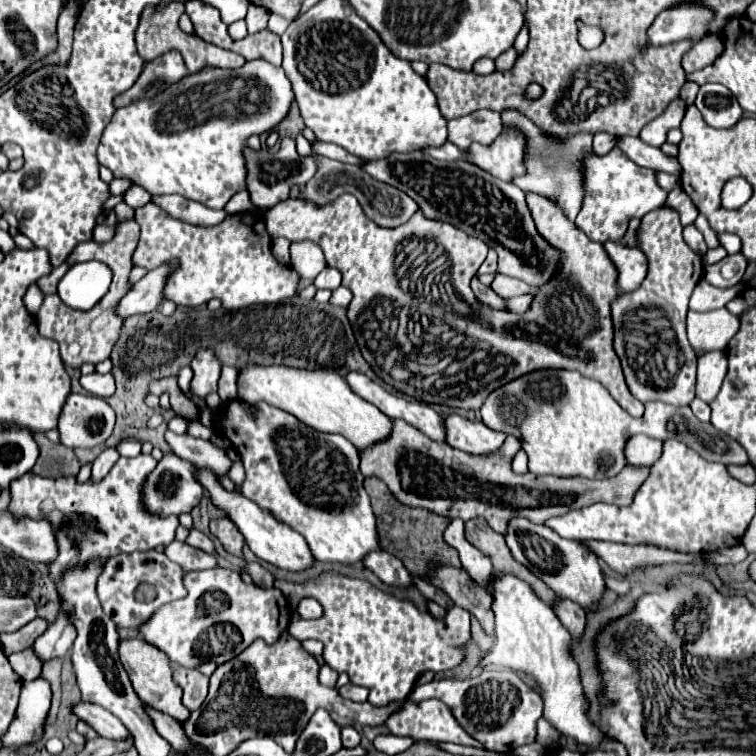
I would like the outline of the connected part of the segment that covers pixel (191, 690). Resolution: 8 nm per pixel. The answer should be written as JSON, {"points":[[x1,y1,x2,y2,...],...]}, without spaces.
{"points":[[180,667,180,671,174,669,172,675,174,683,178,683,178,687,182,687,184,691,182,697,184,707,188,707,188,711,196,711,208,695,208,677,204,677,196,669,184,669,184,667]]}

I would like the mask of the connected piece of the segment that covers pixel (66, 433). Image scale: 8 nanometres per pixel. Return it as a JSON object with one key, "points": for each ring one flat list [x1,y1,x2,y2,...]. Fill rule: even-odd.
{"points":[[68,395,58,417,60,443,72,449,92,449,104,443,114,429,114,411,94,395]]}

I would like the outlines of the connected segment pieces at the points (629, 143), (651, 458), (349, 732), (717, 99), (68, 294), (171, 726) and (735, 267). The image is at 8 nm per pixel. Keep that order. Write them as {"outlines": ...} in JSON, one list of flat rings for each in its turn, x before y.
{"outlines":[[[628,137,628,139,618,139,616,145,640,167,646,169,658,169,658,171,668,171,672,175,680,175,680,165,676,159,672,157,664,157,662,151,658,151,656,147,646,145,640,137]],[[634,435,624,445,624,457,626,465,632,467,652,467,662,455,662,441,646,437,646,435]],[[344,727,342,729,342,743,346,749,358,747,360,745,360,733,354,727]],[[706,83,700,87,696,107,702,113,702,119,714,129,732,129,744,113,736,103,736,97,718,83]],[[100,261,78,263,68,269,68,273,58,283,58,295,64,305,72,309,88,311,102,295,108,291,112,281,112,271]],[[144,705,144,711,152,719,156,731,172,745,174,751,184,751,184,747,188,747,188,739,184,739,184,729,178,719,174,719,174,717,170,717,150,705]],[[741,252,727,255,716,265,704,269,704,279,718,287,732,287,742,280,747,265,748,261]]]}

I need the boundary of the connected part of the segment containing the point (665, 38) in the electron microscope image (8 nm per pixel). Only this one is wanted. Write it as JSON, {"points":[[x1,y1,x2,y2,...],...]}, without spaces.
{"points":[[672,7,672,11,662,11,656,17,654,25,648,29,648,39,656,45,680,41,684,37,698,41,706,35,708,19,712,19,712,15,702,7]]}

